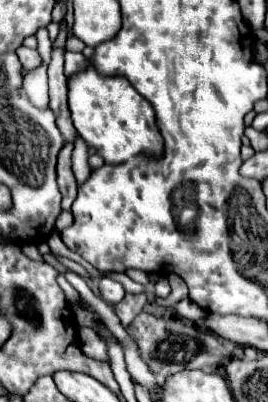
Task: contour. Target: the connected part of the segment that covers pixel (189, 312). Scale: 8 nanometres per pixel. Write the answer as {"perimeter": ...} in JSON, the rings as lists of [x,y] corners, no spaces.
{"perimeter":[[[188,297],[182,299],[174,309],[176,309],[176,313],[178,313],[180,317],[184,317],[184,319],[192,319],[192,321],[200,321],[202,315],[206,315],[206,311],[200,309],[196,303],[192,303]]]}

